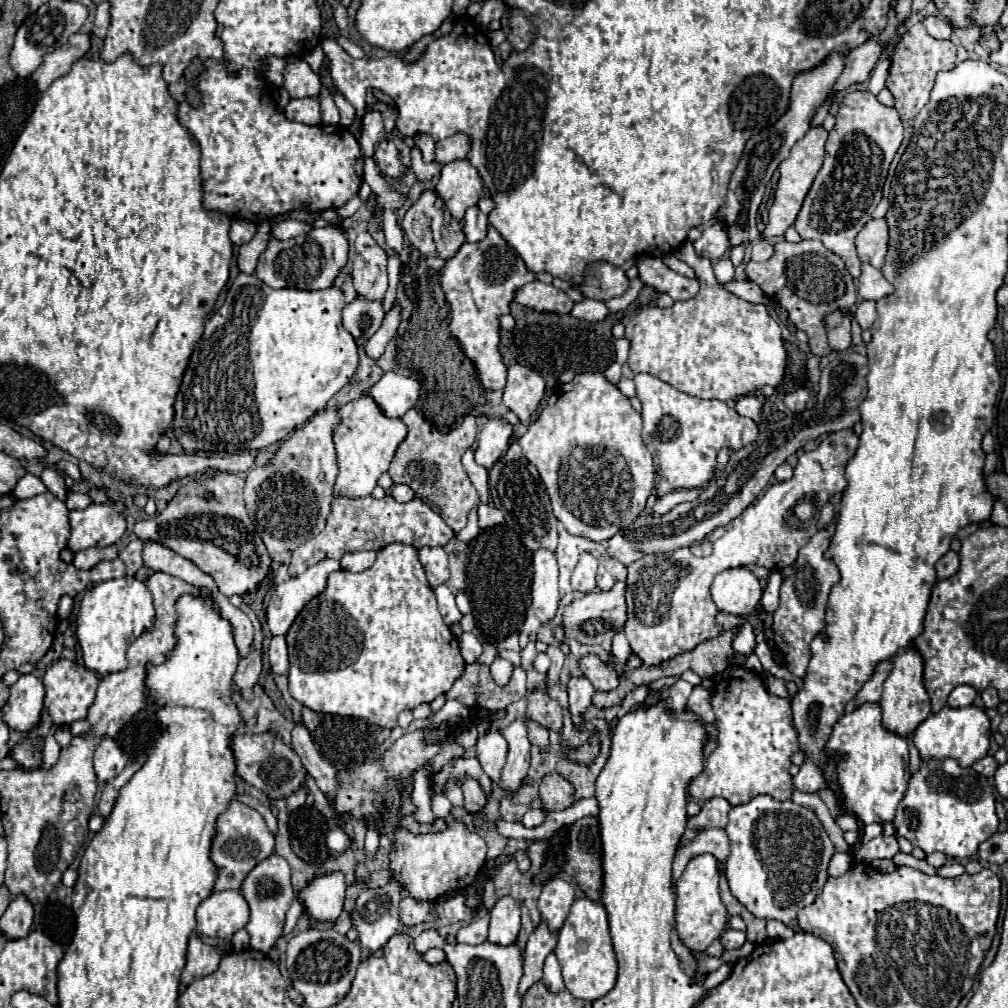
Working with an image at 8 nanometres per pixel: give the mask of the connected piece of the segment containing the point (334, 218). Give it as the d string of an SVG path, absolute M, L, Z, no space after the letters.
M327 209L327 211L323 211L321 213L321 217L317 219L317 221L313 221L311 223L312 227L324 227L327 225L337 225L341 219L339 219L339 215L333 211L333 209Z

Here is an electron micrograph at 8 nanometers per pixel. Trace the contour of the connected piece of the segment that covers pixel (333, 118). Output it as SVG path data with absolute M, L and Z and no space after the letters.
M321 87L321 123L339 125L339 109L327 87Z

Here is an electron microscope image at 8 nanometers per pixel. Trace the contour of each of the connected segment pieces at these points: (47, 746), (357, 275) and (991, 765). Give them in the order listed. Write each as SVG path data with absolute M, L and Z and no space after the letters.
M52 725L49 735L45 739L44 744L44 751L45 755L42 758L42 764L40 768L42 769L49 769L56 765L58 762L59 756L60 756L60 746L57 744L57 741L55 740L55 733L59 730L66 727L65 725L57 726Z
M361 233L355 241L353 285L367 301L383 301L387 291L387 251L369 233Z
M987 755L987 757L983 757L981 761L975 763L975 771L977 771L979 775L983 775L983 777L993 777L995 771L997 771L997 767L999 767L999 763L997 763L995 757L991 757L991 755Z

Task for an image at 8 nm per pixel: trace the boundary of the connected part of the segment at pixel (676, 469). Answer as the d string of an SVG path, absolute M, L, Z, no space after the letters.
M649 373L635 375L637 399L643 403L643 443L653 453L657 473L657 497L675 489L699 487L713 477L715 455L721 447L729 445L733 451L755 441L757 425L729 409L723 401L699 399L677 391Z

